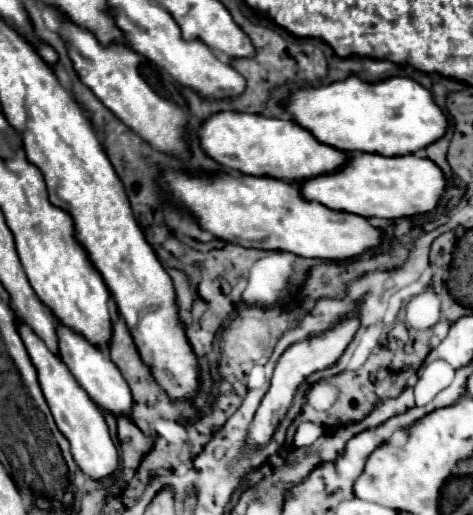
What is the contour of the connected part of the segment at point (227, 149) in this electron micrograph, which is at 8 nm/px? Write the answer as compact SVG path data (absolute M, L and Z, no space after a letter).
M233 110L217 112L199 124L197 134L203 152L219 166L251 176L271 176L287 182L301 182L309 180L309 176L335 172L347 160L345 152L317 142L309 130L301 128L293 120L265 118L263 114Z

